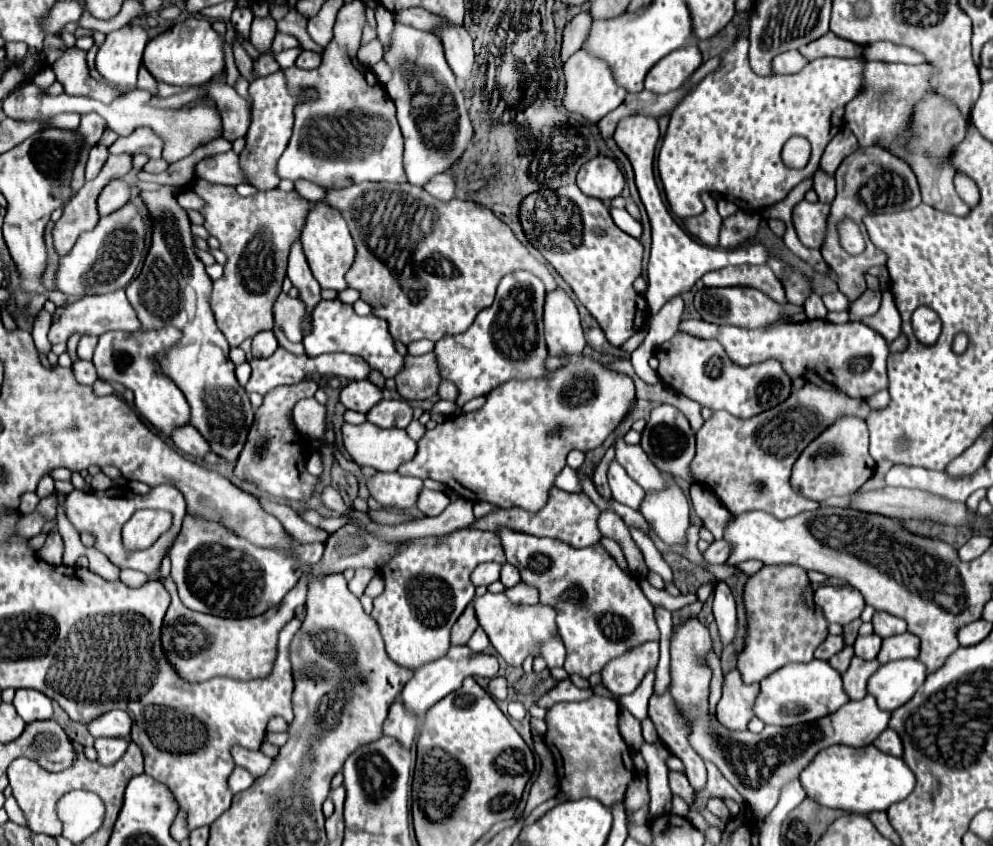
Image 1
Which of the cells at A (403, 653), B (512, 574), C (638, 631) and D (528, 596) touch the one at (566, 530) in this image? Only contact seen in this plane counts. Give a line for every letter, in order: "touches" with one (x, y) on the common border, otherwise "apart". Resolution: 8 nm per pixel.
A: touches (483, 529)
B: apart
C: touches (545, 537)
D: apart

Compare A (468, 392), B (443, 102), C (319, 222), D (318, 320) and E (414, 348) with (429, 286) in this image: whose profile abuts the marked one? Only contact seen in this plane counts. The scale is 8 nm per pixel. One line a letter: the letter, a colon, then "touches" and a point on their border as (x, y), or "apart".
A: touches (494, 299)
B: touches (414, 185)
C: touches (350, 234)
D: touches (387, 324)
E: touches (420, 339)

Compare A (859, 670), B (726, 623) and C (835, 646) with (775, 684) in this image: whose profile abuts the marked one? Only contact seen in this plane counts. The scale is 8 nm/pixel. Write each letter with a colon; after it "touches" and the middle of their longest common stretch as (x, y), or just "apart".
A: touches (844, 687)
B: apart
C: touches (820, 659)

